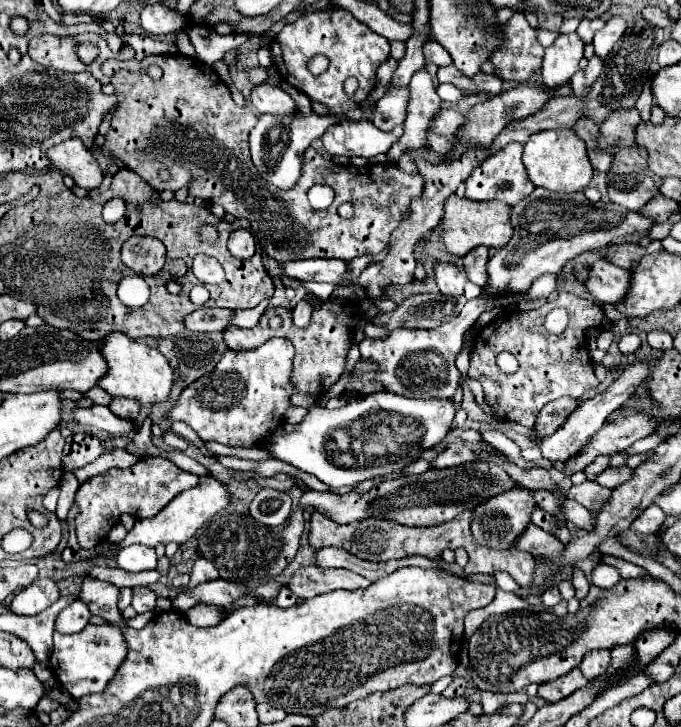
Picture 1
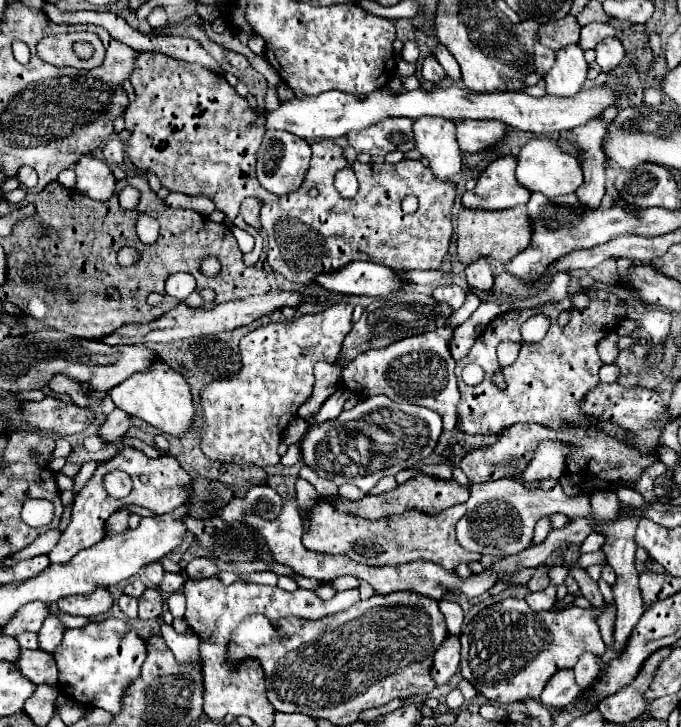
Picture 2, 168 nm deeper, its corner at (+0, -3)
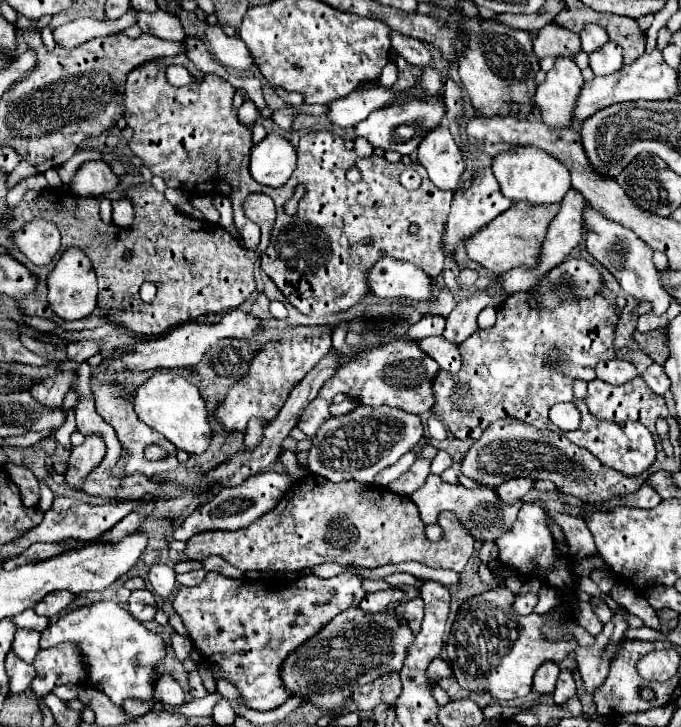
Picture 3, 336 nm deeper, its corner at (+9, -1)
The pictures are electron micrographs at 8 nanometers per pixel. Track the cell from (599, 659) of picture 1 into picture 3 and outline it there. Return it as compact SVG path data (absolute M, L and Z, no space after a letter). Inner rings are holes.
M561 670L559 680L557 680L557 686L555 686L555 692L553 692L555 704L563 706L563 702L567 702L567 698L571 698L573 694L575 694L575 682L573 682L573 674L571 674L569 670Z

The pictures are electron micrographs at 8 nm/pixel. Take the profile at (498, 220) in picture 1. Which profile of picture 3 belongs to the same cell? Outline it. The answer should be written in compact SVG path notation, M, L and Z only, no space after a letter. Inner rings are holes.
M517 202L509 210L499 214L499 218L495 218L487 228L479 230L475 236L471 236L465 242L467 256L497 276L517 266L527 266L527 268L535 266L539 260L539 248L543 248L547 236L547 226L551 224L557 212L559 204L527 206L525 202Z

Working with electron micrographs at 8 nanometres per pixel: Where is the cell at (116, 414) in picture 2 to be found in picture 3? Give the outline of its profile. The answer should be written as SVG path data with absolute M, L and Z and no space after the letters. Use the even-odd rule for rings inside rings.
M97 434L87 436L81 446L71 450L71 456L69 456L69 462L67 462L67 470L63 474L65 476L65 484L71 490L81 492L87 474L103 460L103 456L105 456L103 440Z

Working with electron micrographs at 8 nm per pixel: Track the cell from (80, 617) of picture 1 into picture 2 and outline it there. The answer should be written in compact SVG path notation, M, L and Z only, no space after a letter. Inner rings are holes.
M48 616L38 632L38 642L40 642L40 650L44 652L54 652L56 646L60 644L62 636L64 636L66 626L62 624L62 620L58 616Z

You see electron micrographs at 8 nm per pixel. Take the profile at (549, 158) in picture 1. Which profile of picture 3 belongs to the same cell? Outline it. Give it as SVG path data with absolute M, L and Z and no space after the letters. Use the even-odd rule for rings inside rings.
M517 146L515 152L499 154L493 158L493 174L501 186L501 192L511 202L527 202L531 206L537 204L557 204L563 200L567 190L571 188L567 168L555 158L551 158L547 152L535 148L535 146Z

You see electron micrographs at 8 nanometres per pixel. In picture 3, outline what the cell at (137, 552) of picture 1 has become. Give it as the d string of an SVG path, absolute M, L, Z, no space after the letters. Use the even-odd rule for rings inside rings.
M155 564L155 566L151 566L151 570L149 570L147 576L149 576L147 582L151 584L153 592L157 596L161 596L163 600L167 600L167 598L171 598L175 594L175 586L177 586L175 576L177 574L175 574L173 568L169 568L165 564Z

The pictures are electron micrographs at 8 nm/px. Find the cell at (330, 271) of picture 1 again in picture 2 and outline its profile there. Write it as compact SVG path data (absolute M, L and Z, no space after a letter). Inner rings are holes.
M352 262L336 272L322 272L316 276L316 284L330 292L366 296L388 294L400 286L392 268L374 262Z

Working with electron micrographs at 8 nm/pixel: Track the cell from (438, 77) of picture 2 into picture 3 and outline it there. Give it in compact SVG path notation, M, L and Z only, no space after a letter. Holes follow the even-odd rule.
M391 30L391 46L397 50L399 56L403 56L409 64L415 66L427 66L431 62L431 54L425 48L425 44L417 38L399 34L395 30Z

